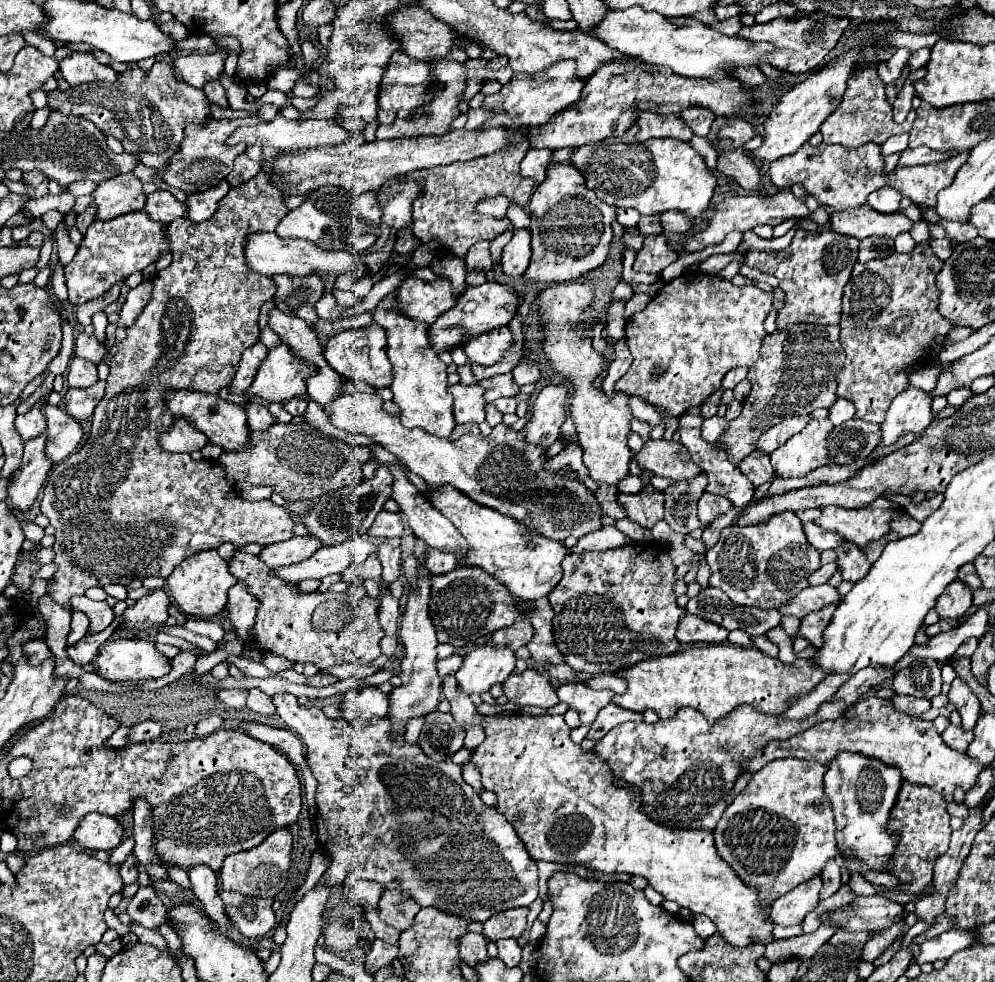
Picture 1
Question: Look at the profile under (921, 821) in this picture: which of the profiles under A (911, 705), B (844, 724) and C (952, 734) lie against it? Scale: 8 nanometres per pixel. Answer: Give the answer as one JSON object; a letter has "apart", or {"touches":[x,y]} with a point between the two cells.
{"A":"apart","B":{"touches":[924,785]},"C":"apart"}

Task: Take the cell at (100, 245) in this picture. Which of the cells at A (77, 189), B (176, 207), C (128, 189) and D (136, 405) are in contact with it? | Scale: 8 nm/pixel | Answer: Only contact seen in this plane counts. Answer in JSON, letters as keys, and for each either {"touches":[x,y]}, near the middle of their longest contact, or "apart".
{"A":"apart","B":{"touches":[152,219]},"C":{"touches":[118,216]},"D":{"touches":[168,245]}}

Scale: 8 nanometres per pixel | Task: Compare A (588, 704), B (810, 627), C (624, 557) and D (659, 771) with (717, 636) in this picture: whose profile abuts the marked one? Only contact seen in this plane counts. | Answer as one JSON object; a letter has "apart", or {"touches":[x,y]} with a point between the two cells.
{"A":"apart","B":"apart","C":{"touches":[676,628]},"D":"apart"}

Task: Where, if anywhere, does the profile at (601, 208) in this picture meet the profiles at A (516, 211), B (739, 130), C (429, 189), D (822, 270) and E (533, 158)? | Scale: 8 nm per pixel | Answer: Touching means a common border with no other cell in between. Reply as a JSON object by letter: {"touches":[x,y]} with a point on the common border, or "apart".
{"A":{"touches":[529,219]},"B":"apart","C":{"touches":[531,193]},"D":"apart","E":{"touches":[545,175]}}

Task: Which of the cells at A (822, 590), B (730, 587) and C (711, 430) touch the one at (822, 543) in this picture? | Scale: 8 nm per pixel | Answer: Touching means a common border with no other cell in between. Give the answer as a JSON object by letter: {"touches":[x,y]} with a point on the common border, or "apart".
{"A":"apart","B":{"touches":[808,540]},"C":"apart"}

